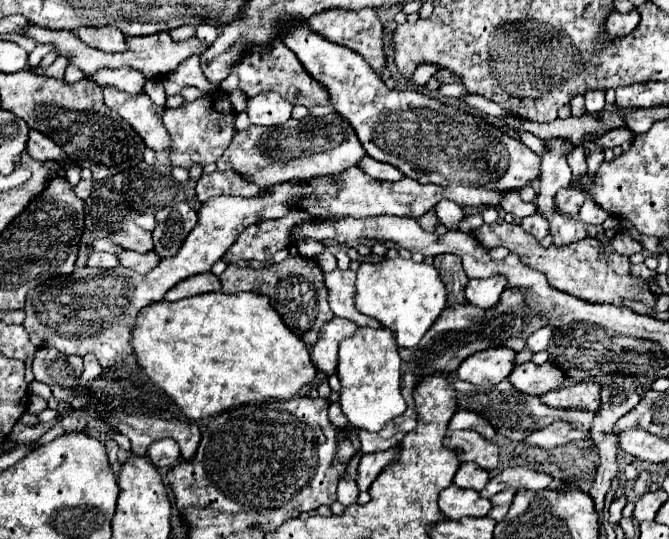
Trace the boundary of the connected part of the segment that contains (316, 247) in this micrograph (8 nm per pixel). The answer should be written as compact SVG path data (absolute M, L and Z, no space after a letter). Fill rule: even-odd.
M302 240L302 242L298 242L298 244L296 244L296 248L298 248L298 252L300 252L302 256L312 258L312 256L314 256L314 254L318 254L324 246L322 246L320 242L316 242L316 240Z

